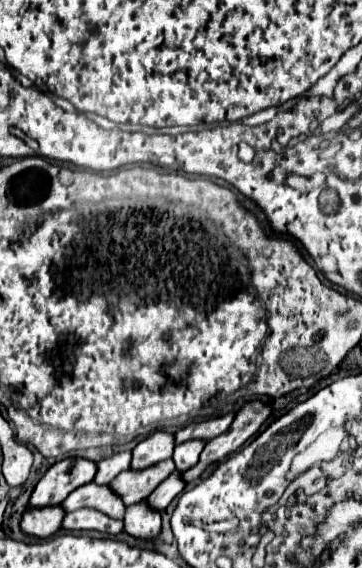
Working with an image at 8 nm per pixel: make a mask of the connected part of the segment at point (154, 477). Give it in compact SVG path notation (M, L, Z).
M173 460L159 462L157 466L139 472L125 470L109 486L111 490L115 490L115 494L119 494L119 498L123 498L125 506L131 506L145 500L173 470L175 470Z

